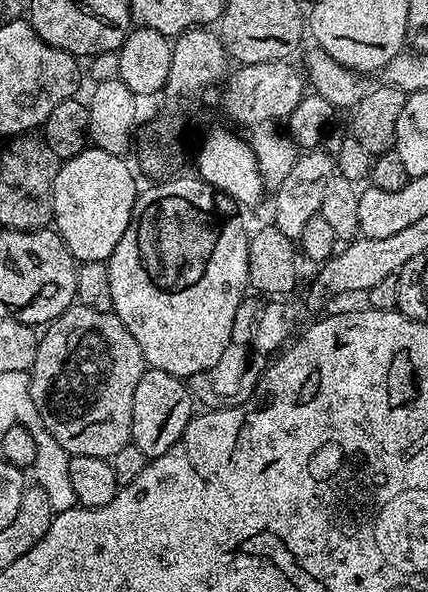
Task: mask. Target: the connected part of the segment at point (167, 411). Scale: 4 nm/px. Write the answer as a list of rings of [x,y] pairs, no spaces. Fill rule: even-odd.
[[[144,369],[141,380],[137,380],[137,389],[133,392],[133,428],[131,440],[133,445],[145,452],[147,459],[156,458],[173,444],[185,432],[193,417],[193,397],[188,389],[188,383],[182,378],[175,378],[169,372]]]

